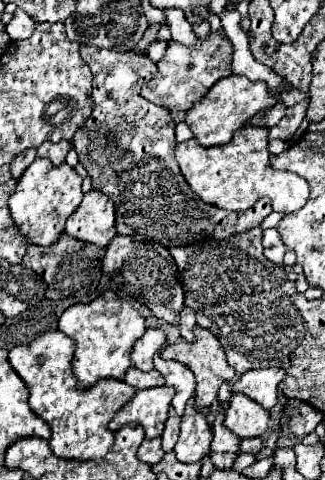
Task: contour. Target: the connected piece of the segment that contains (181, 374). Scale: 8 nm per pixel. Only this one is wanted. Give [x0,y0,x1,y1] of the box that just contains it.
[154,353,194,415]

